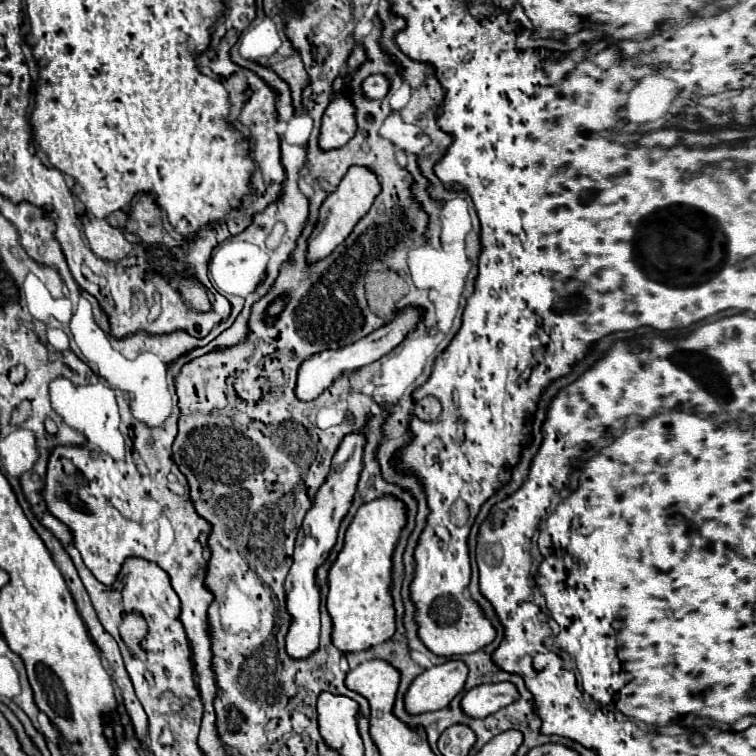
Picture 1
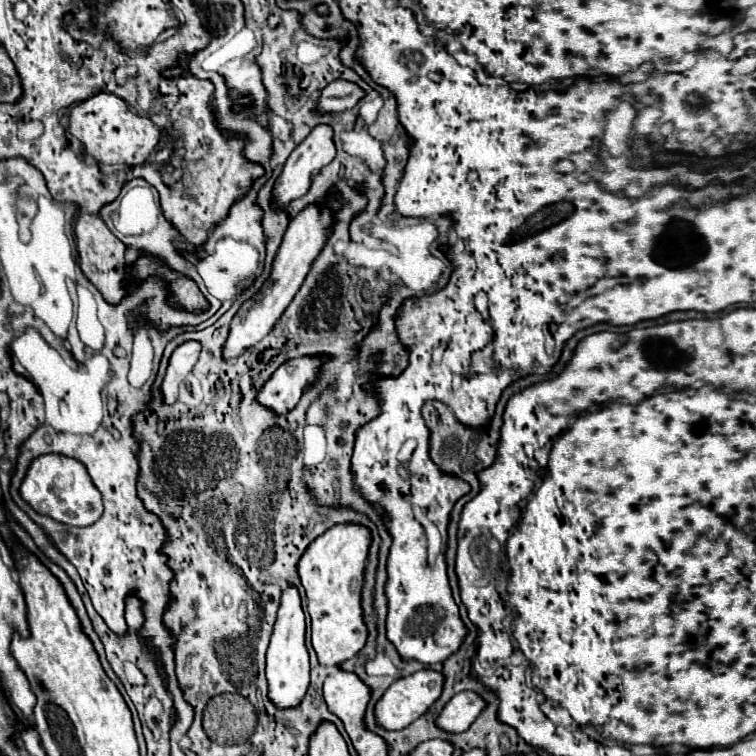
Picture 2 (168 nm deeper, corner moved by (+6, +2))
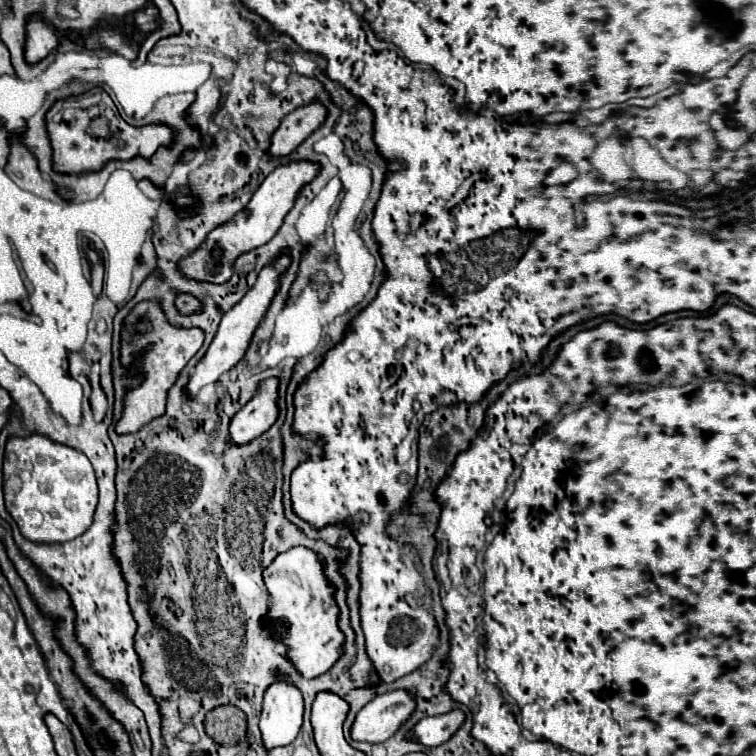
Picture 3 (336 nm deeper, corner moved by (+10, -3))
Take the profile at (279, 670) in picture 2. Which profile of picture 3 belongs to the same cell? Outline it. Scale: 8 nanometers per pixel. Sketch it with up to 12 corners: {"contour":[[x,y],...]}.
{"contour":[[276,674],[264,692],[266,748],[292,744],[304,714],[302,692]]}

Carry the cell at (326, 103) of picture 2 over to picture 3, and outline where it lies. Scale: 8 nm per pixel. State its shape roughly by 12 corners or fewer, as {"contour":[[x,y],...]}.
{"contour":[[310,102],[288,114],[272,136],[270,154],[286,156],[326,120]]}

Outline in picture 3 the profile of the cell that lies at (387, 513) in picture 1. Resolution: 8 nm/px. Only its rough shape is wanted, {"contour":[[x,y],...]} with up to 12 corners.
{"contour":[[306,546],[266,568],[270,618],[284,618],[306,678],[340,660],[336,588]]}

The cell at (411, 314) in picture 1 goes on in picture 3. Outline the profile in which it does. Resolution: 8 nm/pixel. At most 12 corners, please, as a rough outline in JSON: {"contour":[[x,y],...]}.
{"contour":[[276,376],[232,418],[230,436],[248,444],[280,414]]}

